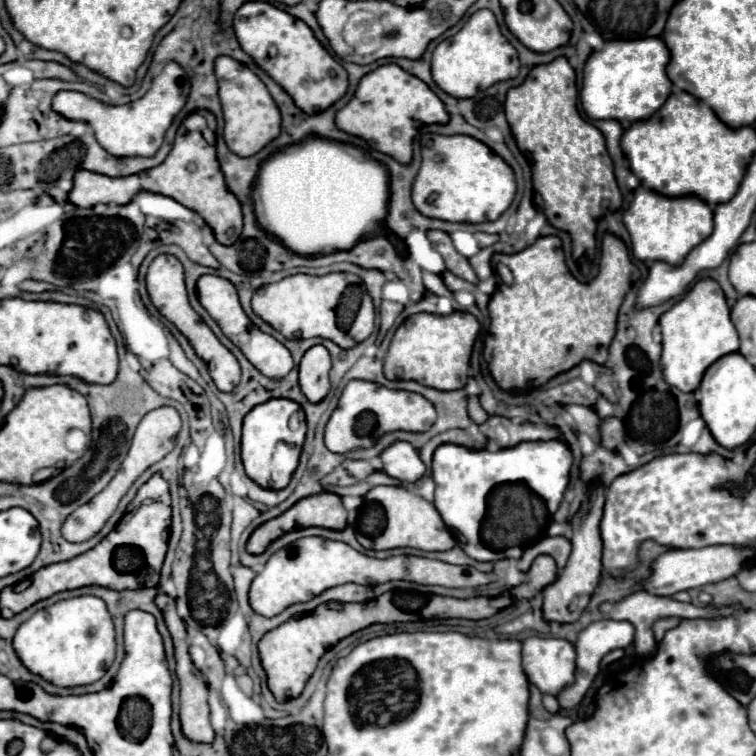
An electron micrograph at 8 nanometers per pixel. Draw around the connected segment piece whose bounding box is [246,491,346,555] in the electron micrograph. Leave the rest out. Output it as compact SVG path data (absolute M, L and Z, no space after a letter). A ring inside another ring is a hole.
M318 493L306 499L300 499L296 505L292 505L288 511L284 511L282 515L266 521L264 525L260 525L248 539L246 543L246 551L248 553L262 553L272 541L276 541L280 535L292 531L292 529L300 529L300 527L326 527L326 529L344 529L346 527L346 509L342 505L342 499L336 493Z

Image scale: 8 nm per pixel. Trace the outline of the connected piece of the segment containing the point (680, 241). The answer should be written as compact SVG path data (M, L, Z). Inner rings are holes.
M646 187L634 191L634 199L624 213L624 225L630 235L633 257L640 261L664 261L668 265L682 265L686 255L712 235L712 209L698 197L664 197Z

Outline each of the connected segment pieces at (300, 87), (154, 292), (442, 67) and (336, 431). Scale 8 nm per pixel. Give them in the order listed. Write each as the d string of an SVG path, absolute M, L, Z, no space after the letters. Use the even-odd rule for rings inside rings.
M248 1L234 15L234 31L240 47L264 69L268 75L284 87L294 103L306 113L318 113L336 103L348 89L346 69L322 47L312 29L292 17L290 13L274 7L268 1ZM330 71L336 71L332 77Z
M166 253L164 255L158 255L152 261L150 269L148 269L146 287L148 287L148 293L150 293L150 299L152 299L154 307L188 337L188 341L196 349L198 357L204 359L204 363L206 363L212 379L216 383L216 387L220 391L232 391L238 385L238 381L240 381L240 365L238 365L238 359L218 341L218 337L212 333L212 329L190 307L190 301L188 301L188 295L186 295L186 285L184 285L184 269L182 269L182 263L174 255L166 255Z
M490 9L476 11L454 37L440 41L432 53L432 77L436 85L458 99L474 97L474 93L488 89L498 81L516 77L518 67L518 53L500 33L496 17Z
M354 379L344 387L338 407L330 415L330 421L324 431L324 443L334 453L346 453L350 449L374 445L378 437L390 431L412 431L412 433L428 431L434 421L436 421L436 409L426 397L410 391L388 389L372 381Z

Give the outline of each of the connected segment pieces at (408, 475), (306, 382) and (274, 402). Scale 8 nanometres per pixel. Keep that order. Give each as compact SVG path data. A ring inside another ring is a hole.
M394 441L382 453L382 469L394 479L400 481L416 481L424 475L424 463L418 457L418 451L406 441Z
M314 345L304 353L300 361L300 387L310 403L320 403L326 397L330 367L330 353L324 345Z
M268 399L256 405L242 427L242 461L248 477L264 489L284 489L298 465L306 435L306 417L302 407L290 399Z

